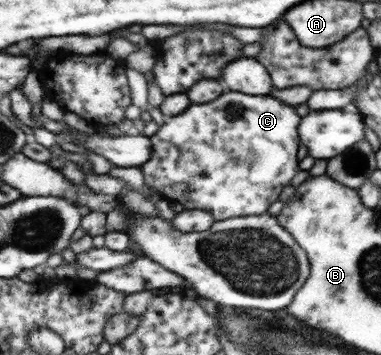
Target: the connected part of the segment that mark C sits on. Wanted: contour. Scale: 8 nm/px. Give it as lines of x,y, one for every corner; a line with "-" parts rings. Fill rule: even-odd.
240,91
225,92
209,103
192,104
181,114
166,118
163,126
149,137
152,158
143,167
137,167
142,169
144,182
149,187
169,202
181,203
184,210
205,211
217,221
263,214
273,202
277,202
281,190
291,184
299,170
299,120
295,107
270,95
247,96

